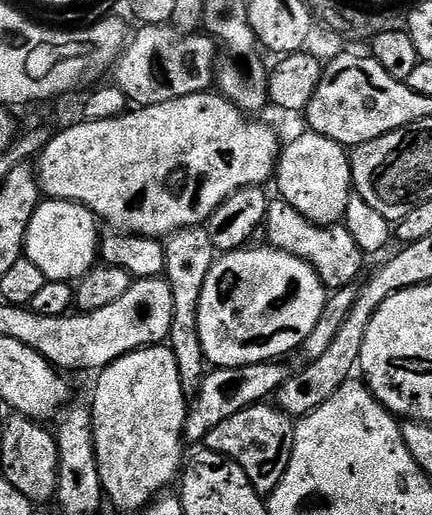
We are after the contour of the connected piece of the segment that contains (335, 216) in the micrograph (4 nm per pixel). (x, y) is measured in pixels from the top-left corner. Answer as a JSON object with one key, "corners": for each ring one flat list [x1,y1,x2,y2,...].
{"corners":[[303,132,280,151,274,183,280,189,279,197,290,203,318,226,331,228,343,219,348,201,354,196,352,159,349,151,321,134]]}

